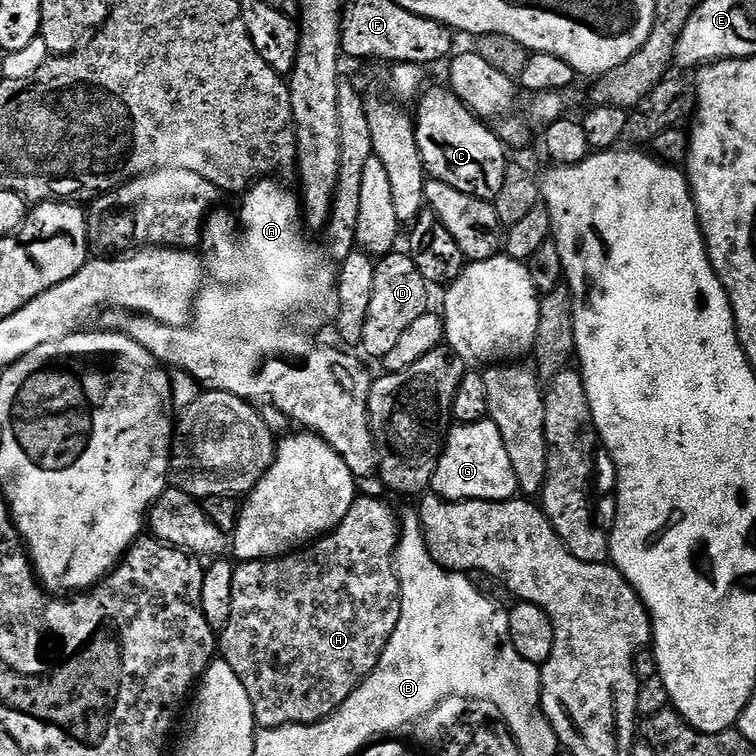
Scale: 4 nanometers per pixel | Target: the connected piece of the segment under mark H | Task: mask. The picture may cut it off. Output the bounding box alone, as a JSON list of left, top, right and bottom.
[218,495,400,728]

